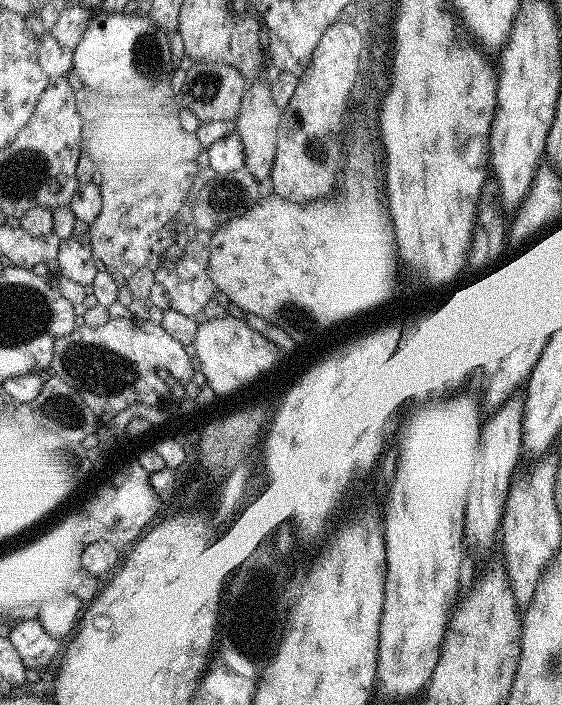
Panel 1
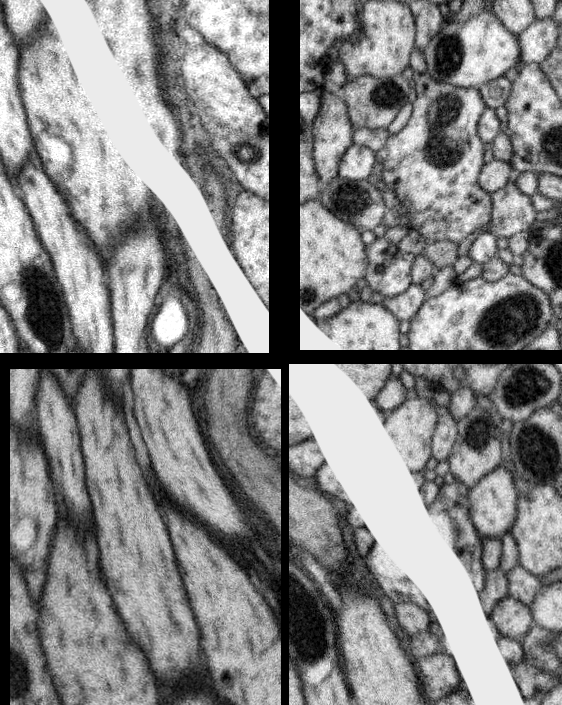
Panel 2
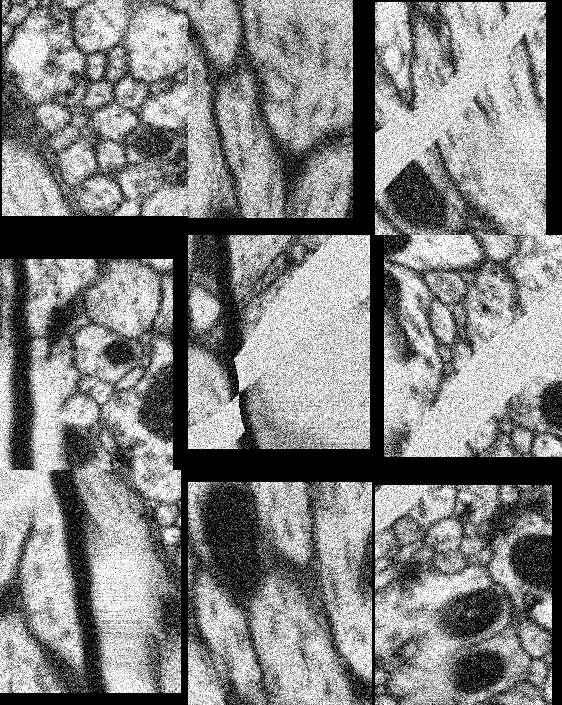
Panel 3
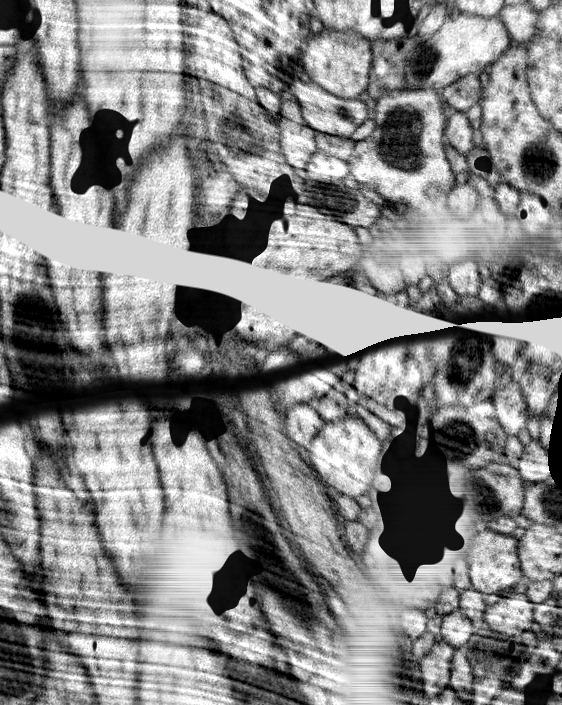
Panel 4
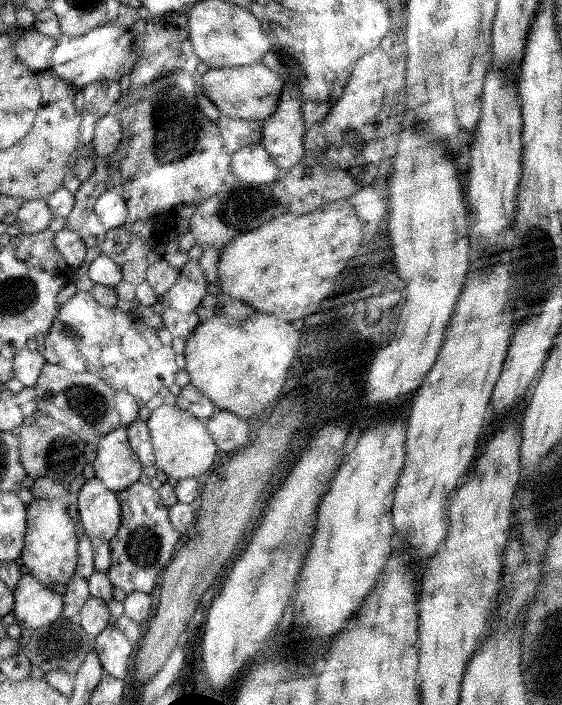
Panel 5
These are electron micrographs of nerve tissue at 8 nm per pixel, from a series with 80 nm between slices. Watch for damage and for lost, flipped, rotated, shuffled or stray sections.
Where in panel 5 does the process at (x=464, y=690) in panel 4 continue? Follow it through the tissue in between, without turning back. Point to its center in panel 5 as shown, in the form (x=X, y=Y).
(x=87, y=678)

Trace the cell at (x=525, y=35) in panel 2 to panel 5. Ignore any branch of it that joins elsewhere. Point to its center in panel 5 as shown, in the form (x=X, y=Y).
(x=36, y=50)

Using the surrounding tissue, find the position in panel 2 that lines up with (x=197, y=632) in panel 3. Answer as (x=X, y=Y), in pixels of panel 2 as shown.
(x=32, y=408)

